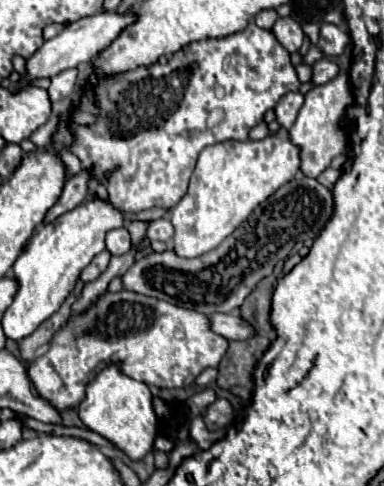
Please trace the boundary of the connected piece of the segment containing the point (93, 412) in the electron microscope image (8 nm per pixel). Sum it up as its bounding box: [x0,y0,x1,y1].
[78,362,158,460]

